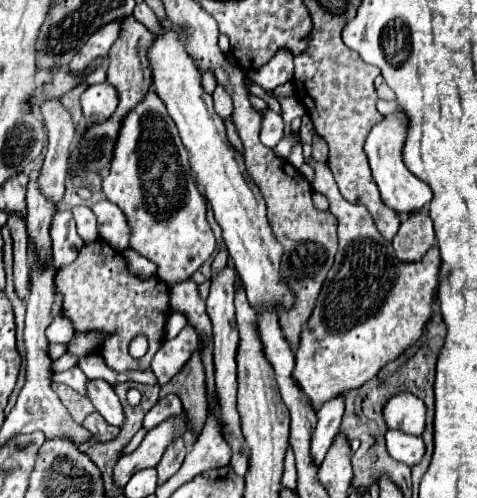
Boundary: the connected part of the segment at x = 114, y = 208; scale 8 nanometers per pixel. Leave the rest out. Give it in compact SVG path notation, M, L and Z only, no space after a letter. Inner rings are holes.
M108 199L98 201L92 205L92 211L98 217L98 231L102 239L108 239L108 243L116 251L126 251L130 249L130 225L126 215L120 211L118 205L110 203Z

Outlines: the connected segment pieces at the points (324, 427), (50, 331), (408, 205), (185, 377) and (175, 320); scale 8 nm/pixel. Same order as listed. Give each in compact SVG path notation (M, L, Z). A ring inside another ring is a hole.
M334 397L332 401L328 401L318 413L318 423L314 427L312 433L312 447L310 447L310 455L312 455L312 463L316 463L316 467L320 467L320 463L324 461L338 429L340 429L340 421L342 421L342 413L344 413L344 397Z
M56 317L52 321L52 325L46 329L46 339L50 343L60 343L60 345L68 345L70 339L74 335L74 329L72 329L72 323L66 319L66 317Z
M400 109L398 113L390 113L380 123L376 123L370 129L366 143L364 143L364 151L366 151L366 157L370 161L370 169L372 169L374 181L380 189L380 195L382 195L384 203L390 209L398 211L400 215L408 215L412 211L424 209L432 201L432 191L430 191L428 183L420 181L416 175L412 175L402 161L402 147L406 143L406 137L408 137L408 117Z
M196 351L190 357L190 361L182 367L182 371L176 377L172 377L170 383L161 386L159 399L170 393L180 397L188 419L192 419L192 427L188 429L194 431L194 435L198 437L208 417L206 377L204 377L204 365L200 361L200 351Z
M171 313L168 316L168 319L166 321L165 325L165 331L166 331L166 339L171 339L176 337L178 335L180 328L184 327L187 323L186 317L179 314ZM170 331L173 331L173 333Z

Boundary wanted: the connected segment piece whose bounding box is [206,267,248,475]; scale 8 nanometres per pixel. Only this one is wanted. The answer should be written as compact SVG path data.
M224 267L220 273L212 277L212 287L210 295L206 299L206 313L212 321L212 331L214 331L214 367L216 367L216 389L220 397L220 407L222 407L222 419L224 427L228 427L228 443L232 445L232 469L236 475L246 475L248 471L248 457L240 455L244 447L244 437L240 431L240 417L236 411L236 349L238 349L238 331L234 323L234 283L238 275L232 267Z

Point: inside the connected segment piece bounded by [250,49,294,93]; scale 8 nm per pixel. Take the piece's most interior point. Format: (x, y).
(279, 69)

